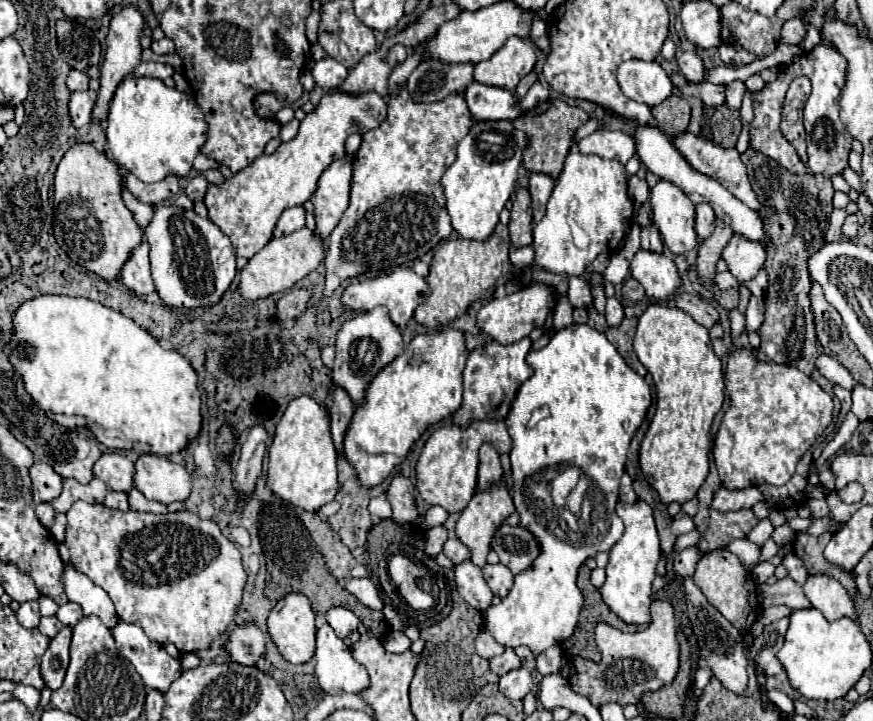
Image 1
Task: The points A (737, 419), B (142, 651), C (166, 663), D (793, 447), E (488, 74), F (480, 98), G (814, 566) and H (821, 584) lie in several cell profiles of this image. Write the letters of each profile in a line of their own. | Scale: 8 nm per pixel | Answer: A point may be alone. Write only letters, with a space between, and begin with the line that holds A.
A D
B C
E
F
G
H

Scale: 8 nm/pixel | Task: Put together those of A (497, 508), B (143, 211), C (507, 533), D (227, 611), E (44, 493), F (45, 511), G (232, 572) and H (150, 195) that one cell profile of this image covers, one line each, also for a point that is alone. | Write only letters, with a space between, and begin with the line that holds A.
A
B
C
D G
E
F
H

